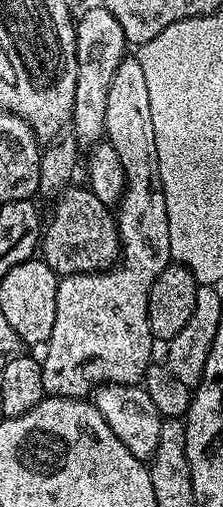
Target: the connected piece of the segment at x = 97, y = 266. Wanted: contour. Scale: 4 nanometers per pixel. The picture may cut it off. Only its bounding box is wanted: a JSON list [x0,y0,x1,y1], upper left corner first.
[41,186,121,276]

